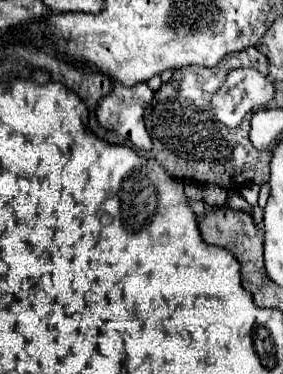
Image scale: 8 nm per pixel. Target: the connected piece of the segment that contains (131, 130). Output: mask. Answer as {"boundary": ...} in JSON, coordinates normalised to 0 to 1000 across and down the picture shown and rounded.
{"boundary":[[[406,225],[399,241],[350,267],[343,321],[364,342],[420,353],[456,385],[534,401],[534,369],[505,326],[505,294],[534,262],[541,241],[519,225],[477,225],[477,235]]]}

